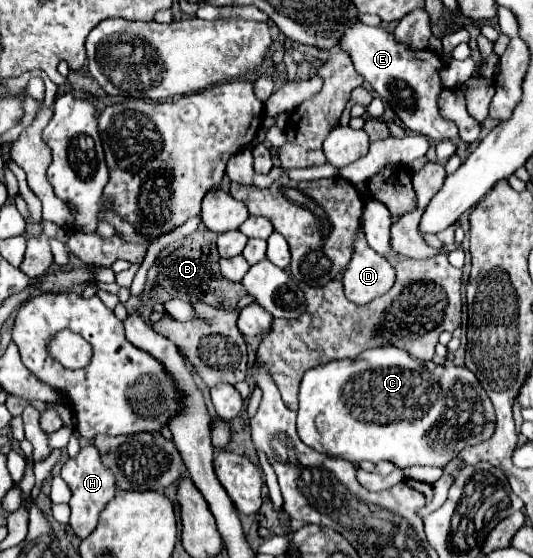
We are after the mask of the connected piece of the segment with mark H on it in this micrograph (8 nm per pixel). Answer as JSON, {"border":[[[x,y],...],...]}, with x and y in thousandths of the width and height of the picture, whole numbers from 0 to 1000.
{"border":[[[169,794],[169,797],[158,797],[150,805],[150,812],[135,823],[128,823],[120,833],[116,833],[116,844],[113,844],[113,855],[124,862],[124,869],[131,873],[135,880],[135,894],[131,894],[131,912],[135,912],[135,923],[131,923],[131,944],[139,948],[139,955],[150,962],[150,966],[161,966],[176,948],[180,948],[180,937],[184,937],[184,919],[199,909],[199,901],[218,887],[221,873],[218,873],[218,855],[210,848],[206,837],[199,837],[188,823],[188,812],[184,805]]]}

